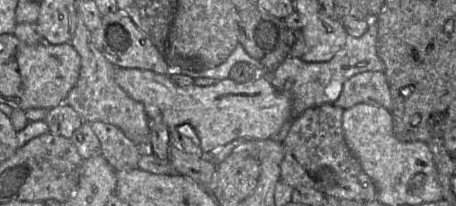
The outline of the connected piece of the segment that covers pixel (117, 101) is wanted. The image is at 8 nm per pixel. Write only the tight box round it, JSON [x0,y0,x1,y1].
[65,16,152,154]

